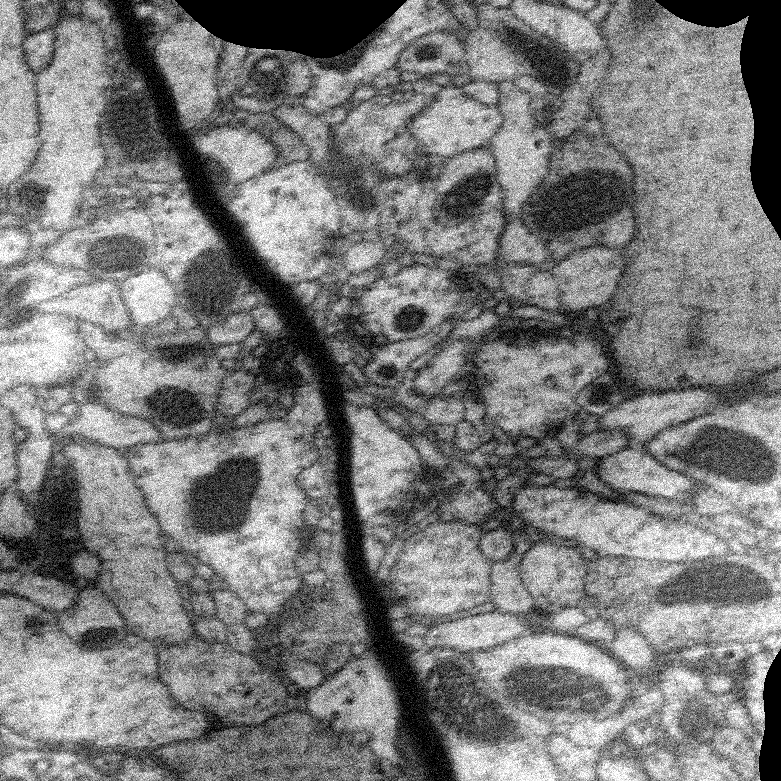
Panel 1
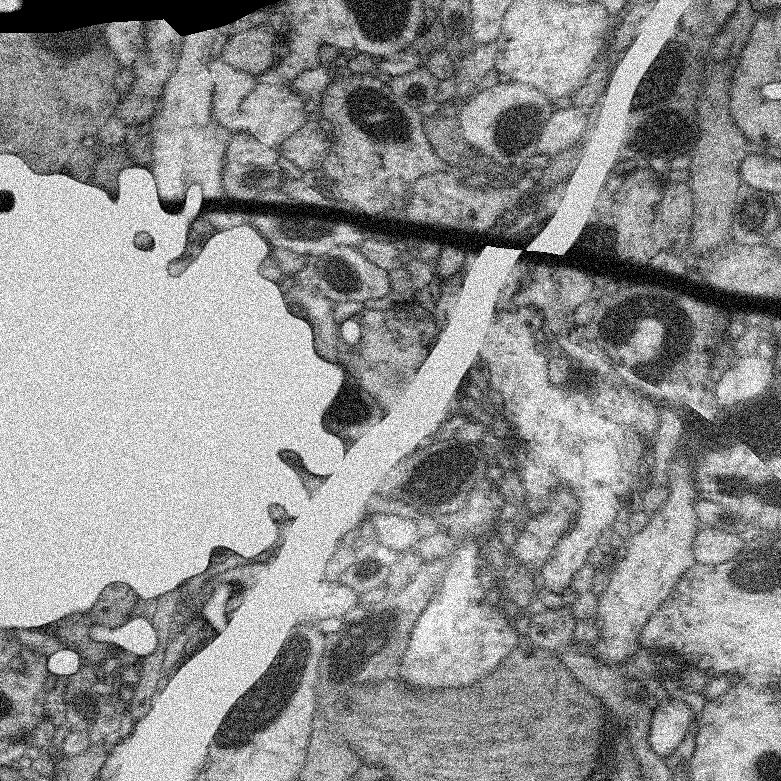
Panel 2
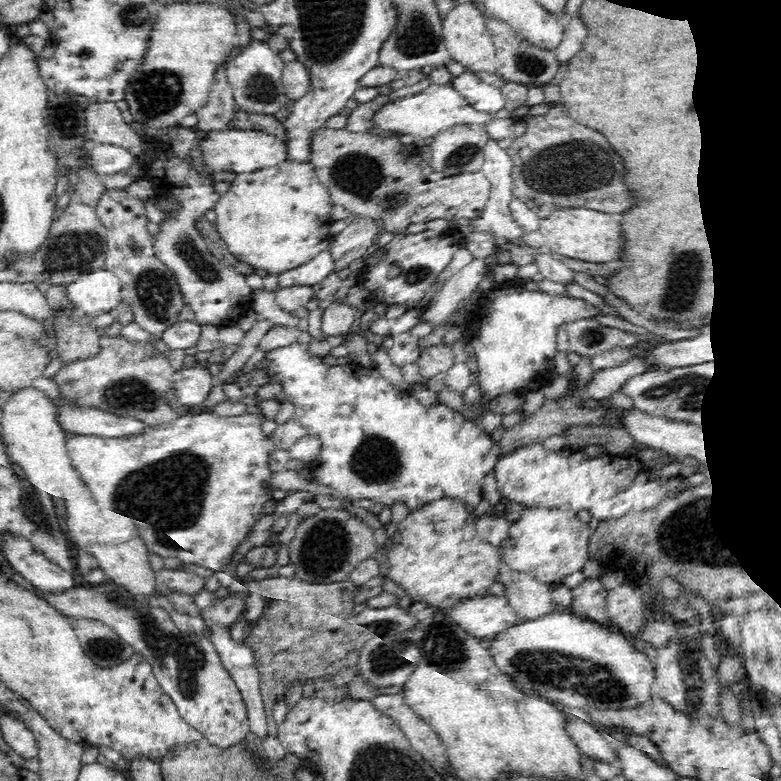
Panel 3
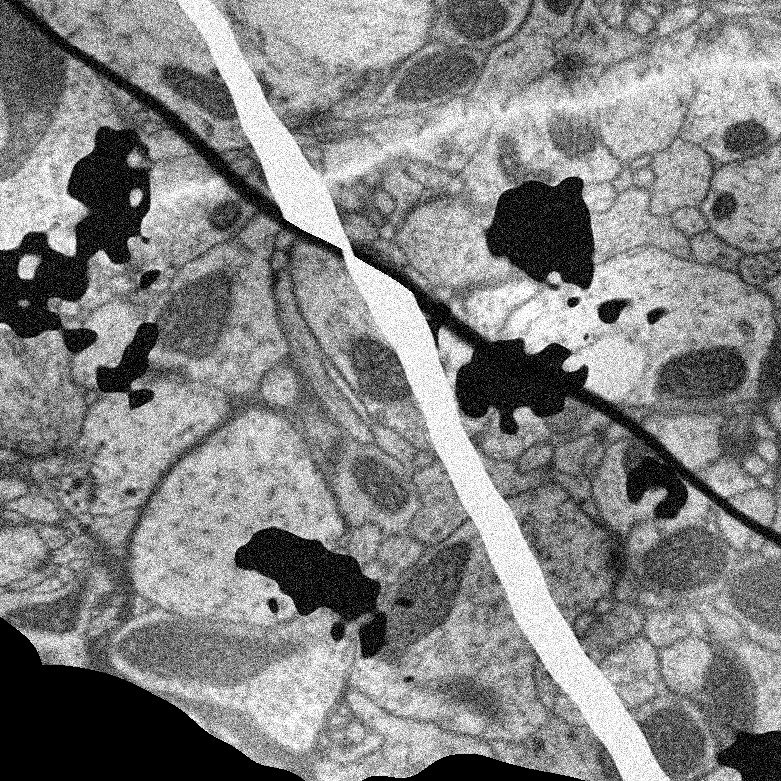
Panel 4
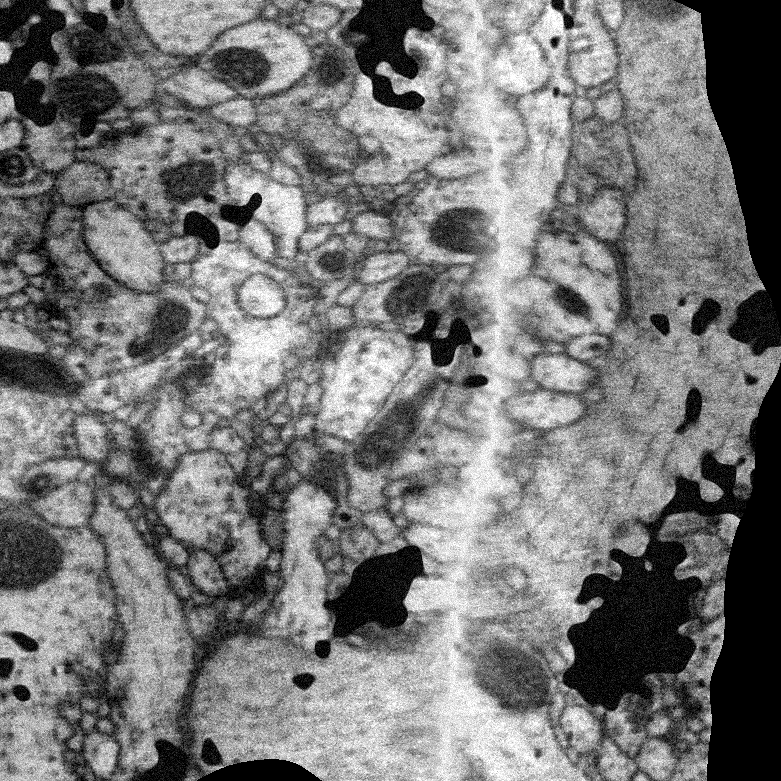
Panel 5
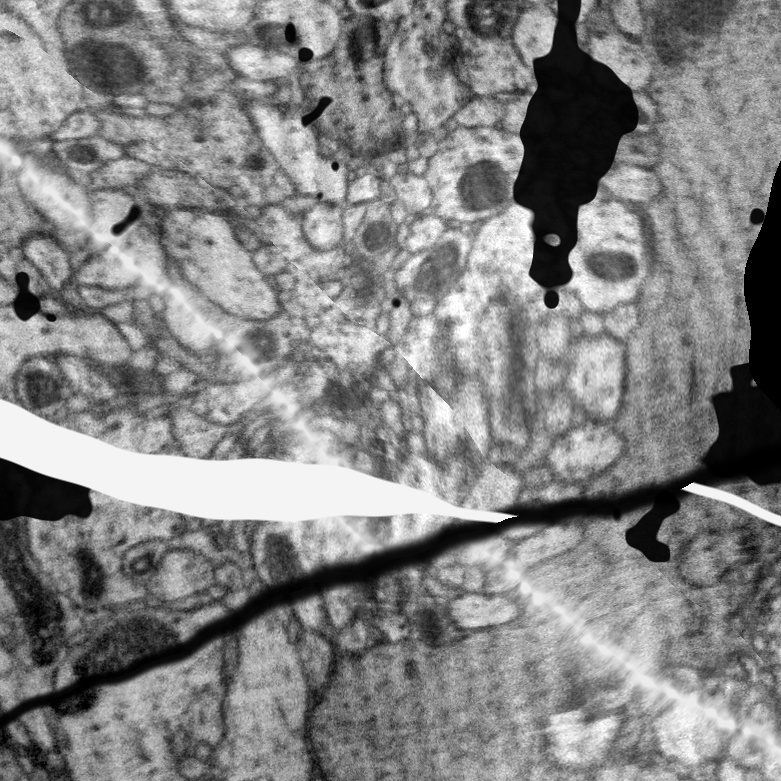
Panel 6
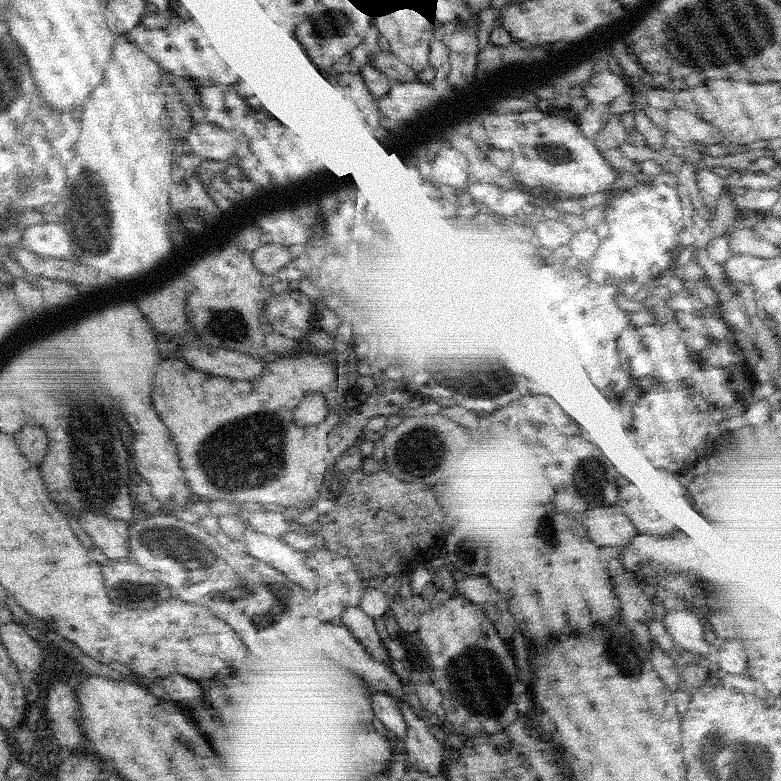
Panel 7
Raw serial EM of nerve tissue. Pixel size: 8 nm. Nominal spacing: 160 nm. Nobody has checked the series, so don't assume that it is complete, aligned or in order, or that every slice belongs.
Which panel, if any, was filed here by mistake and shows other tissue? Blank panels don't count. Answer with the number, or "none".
4

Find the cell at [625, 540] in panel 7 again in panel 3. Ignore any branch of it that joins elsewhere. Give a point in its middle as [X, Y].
[488, 617]

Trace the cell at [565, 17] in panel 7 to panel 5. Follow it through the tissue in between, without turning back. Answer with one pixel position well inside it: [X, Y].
[519, 66]

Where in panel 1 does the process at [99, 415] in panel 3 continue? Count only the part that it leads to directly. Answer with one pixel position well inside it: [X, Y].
[100, 425]

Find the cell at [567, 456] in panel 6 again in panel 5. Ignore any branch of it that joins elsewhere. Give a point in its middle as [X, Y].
[544, 410]

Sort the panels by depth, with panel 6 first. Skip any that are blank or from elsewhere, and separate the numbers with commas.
6, 5, 2, 1, 3, 7

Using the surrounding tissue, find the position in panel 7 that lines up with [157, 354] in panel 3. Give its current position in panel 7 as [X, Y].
[238, 282]

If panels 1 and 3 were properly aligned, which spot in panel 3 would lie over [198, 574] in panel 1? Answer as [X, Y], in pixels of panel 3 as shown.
[185, 583]

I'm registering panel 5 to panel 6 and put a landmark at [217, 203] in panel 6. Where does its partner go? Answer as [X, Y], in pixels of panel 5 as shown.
[124, 197]

